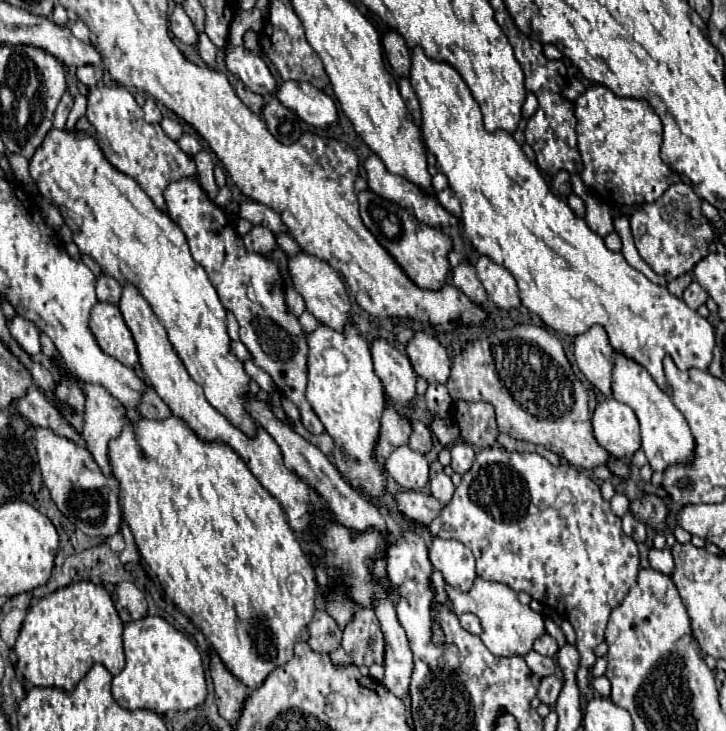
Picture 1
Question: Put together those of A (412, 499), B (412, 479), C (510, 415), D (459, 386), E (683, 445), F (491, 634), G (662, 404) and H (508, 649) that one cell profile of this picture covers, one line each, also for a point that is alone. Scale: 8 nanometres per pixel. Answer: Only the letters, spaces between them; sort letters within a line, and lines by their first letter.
A
B
C D
E G
F H

